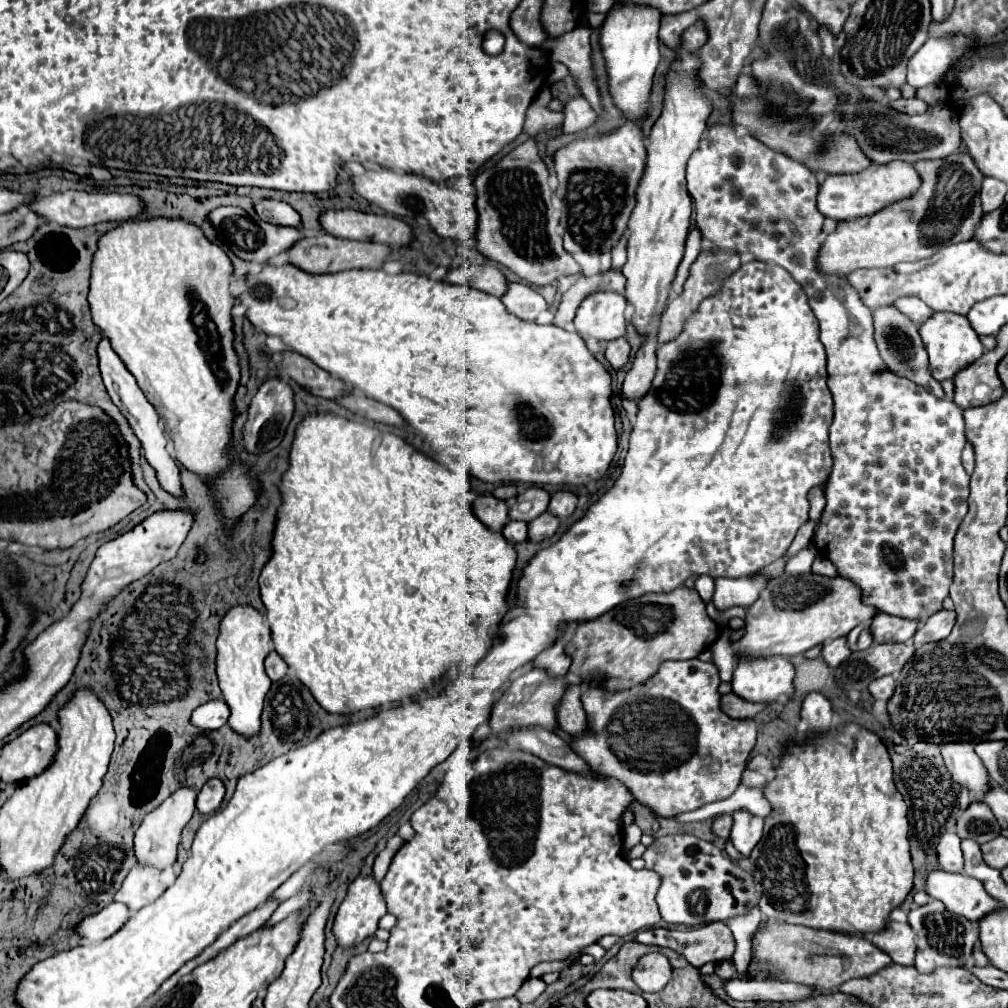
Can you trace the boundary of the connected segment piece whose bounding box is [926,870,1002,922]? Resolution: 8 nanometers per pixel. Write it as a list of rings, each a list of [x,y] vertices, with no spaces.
[[[936,870],[928,874],[926,892],[930,894],[930,898],[944,902],[948,912],[964,916],[972,922],[978,922],[984,916],[1002,908],[1000,902],[984,890],[980,880],[964,874]]]

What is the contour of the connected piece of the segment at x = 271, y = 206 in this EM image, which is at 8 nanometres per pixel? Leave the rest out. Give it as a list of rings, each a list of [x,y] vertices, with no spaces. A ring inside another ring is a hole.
[[[276,200],[256,202],[256,212],[258,212],[260,220],[264,220],[268,224],[300,228],[300,214],[284,202],[276,202]]]

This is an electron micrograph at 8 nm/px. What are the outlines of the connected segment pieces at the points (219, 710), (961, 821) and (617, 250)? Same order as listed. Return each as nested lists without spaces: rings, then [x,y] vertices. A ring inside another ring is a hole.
[[[212,700],[198,706],[190,718],[190,724],[200,730],[218,730],[228,722],[228,706],[224,700]]]
[[[972,802],[968,810],[962,812],[956,824],[956,832],[960,838],[972,838],[978,844],[984,844],[996,836],[1000,836],[1000,826],[992,816],[992,810],[986,804]]]
[[[624,234],[620,238],[620,242],[612,248],[612,266],[618,266],[618,268],[624,266],[624,260],[626,260],[626,242],[628,242],[628,238]]]

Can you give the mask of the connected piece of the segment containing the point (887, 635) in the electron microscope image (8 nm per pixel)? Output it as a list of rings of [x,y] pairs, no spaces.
[[[878,612],[870,622],[870,634],[876,644],[884,642],[906,642],[914,636],[918,622],[916,620],[904,620],[898,616],[888,616]]]

